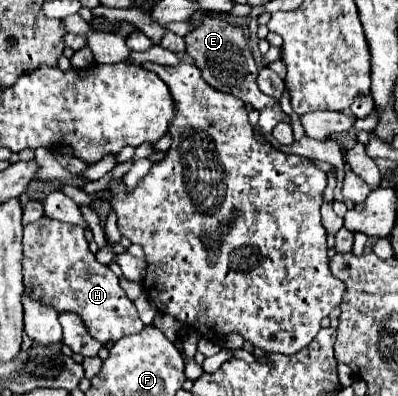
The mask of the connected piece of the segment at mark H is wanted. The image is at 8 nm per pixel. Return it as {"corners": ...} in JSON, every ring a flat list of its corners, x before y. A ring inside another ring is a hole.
{"corners":[[42,216,36,222,30,222,24,226,24,262,22,262,22,272,24,272,24,288,26,294,32,300,38,300,44,306,54,308,56,312,74,312,82,318,88,334,96,338,100,344,106,344,110,340,120,340,122,336,136,334,144,328,144,322,138,316,138,310,134,302,126,296,124,288,118,282,118,276,104,264,96,260,96,256,88,248,88,240,84,236,84,228,78,224,64,224,58,220,52,220,48,216]]}

